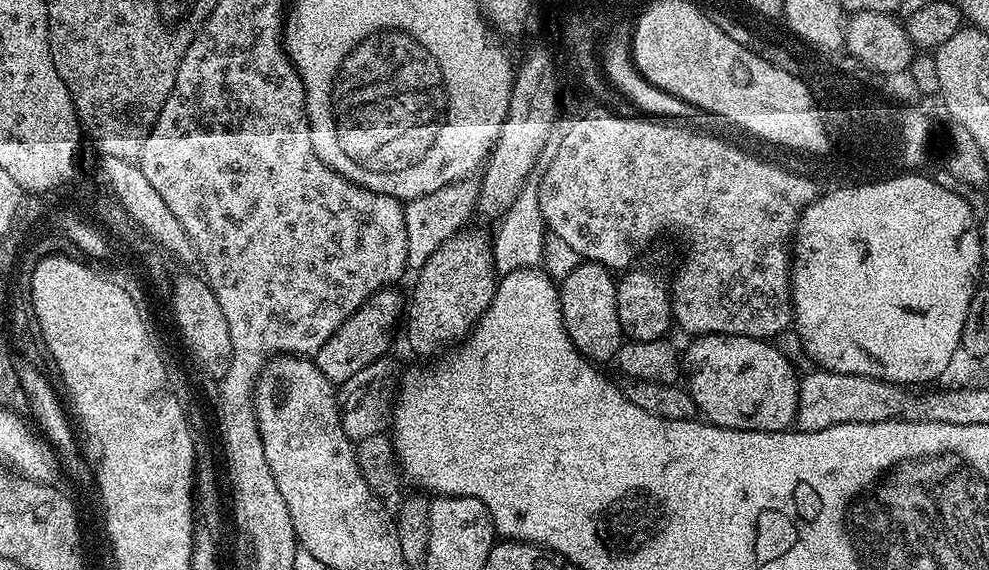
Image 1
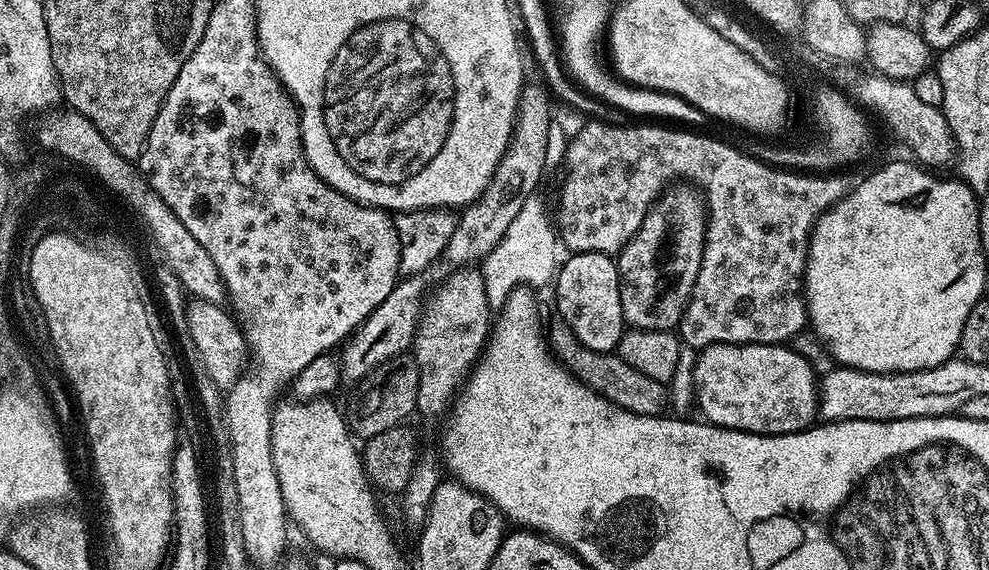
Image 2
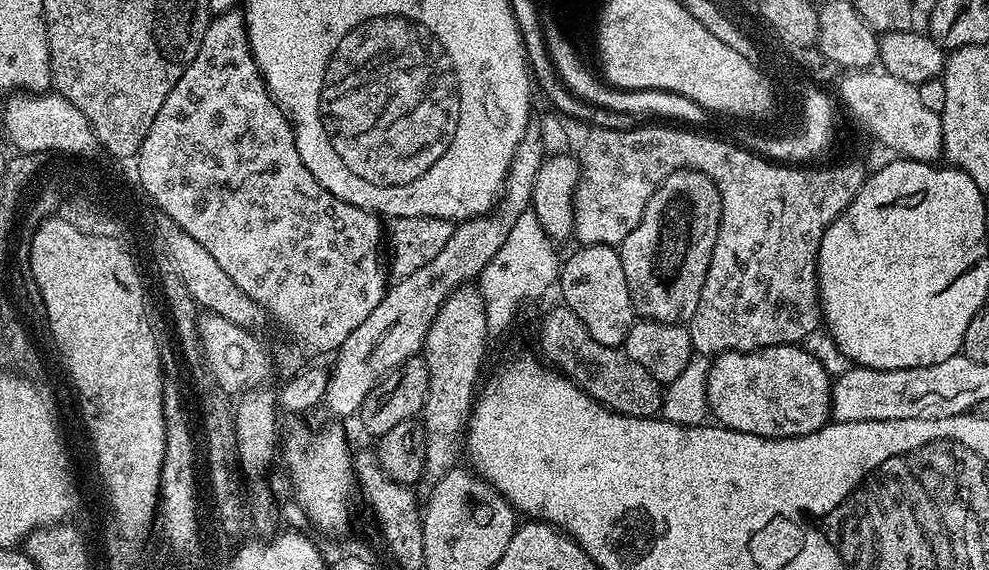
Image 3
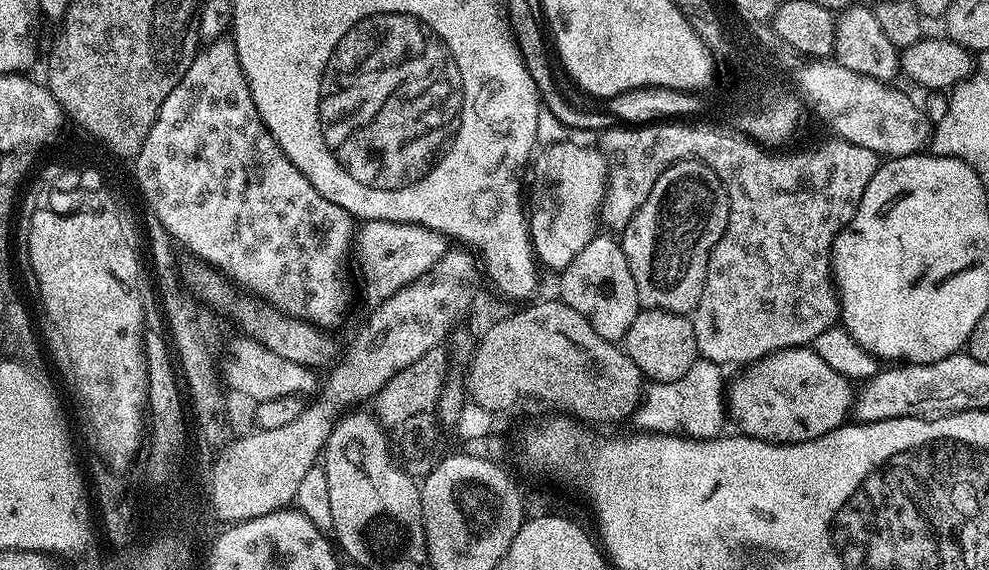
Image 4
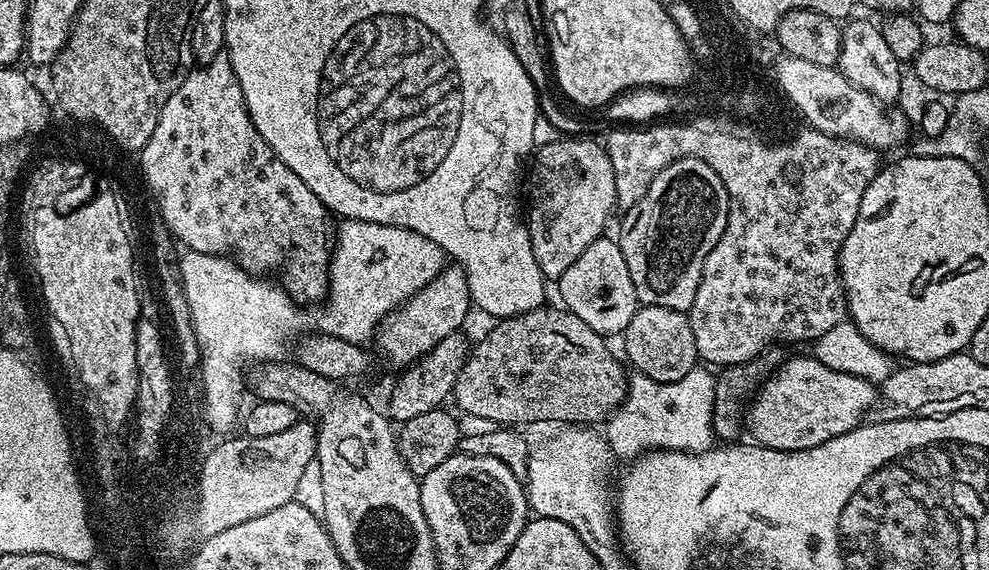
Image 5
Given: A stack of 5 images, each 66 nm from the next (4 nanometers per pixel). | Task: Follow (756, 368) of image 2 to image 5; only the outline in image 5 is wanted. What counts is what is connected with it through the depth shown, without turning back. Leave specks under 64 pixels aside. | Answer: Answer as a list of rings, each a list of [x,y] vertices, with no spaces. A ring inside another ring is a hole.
[[[815,355],[796,356],[783,364],[784,361],[775,369],[774,374],[763,381],[764,389],[757,394],[756,401],[753,404],[751,401],[746,408],[747,431],[749,428],[752,431],[751,439],[764,448],[797,452],[814,446],[822,446],[822,442],[830,442],[830,438],[838,438],[860,427],[867,417],[864,415],[867,414],[872,400],[877,399],[877,389],[870,381],[850,374],[842,374],[838,370],[830,370],[830,366],[822,366],[822,362],[818,362]]]

